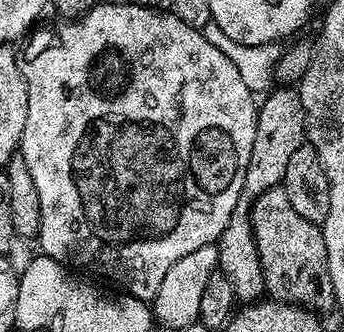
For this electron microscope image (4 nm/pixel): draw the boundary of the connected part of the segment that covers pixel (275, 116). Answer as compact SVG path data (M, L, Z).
M289 85L278 88L278 91L270 90L260 100L255 125L255 145L251 145L251 161L247 161L247 177L243 177L241 202L237 204L237 210L234 211L231 221L227 221L227 229L223 229L216 244L220 274L225 275L227 281L231 281L237 298L241 301L257 301L266 294L259 249L255 245L253 225L249 221L250 204L263 193L267 193L267 189L282 186L287 173L287 161L291 161L295 149L299 149L299 145L307 139L300 90Z

